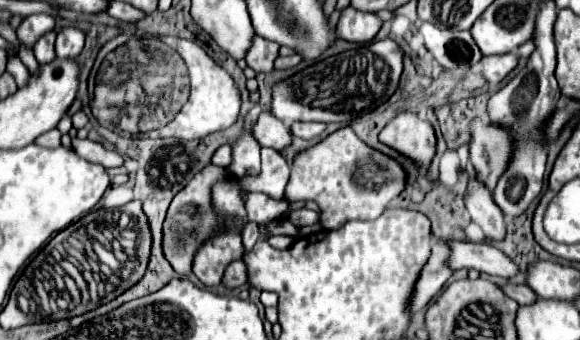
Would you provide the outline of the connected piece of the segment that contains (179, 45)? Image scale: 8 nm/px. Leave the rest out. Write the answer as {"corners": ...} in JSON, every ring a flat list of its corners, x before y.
{"corners":[[178,38,174,44,174,50,184,58,188,66,192,92,190,92,188,102,184,104,184,108,176,114,172,122,158,130,148,132,148,136,150,138,170,138,172,136,172,138,182,138,182,140,194,140,194,138,202,138,212,132,230,128,240,114,240,92,234,80,230,78,230,74,222,66,218,66,198,44,190,40]]}

